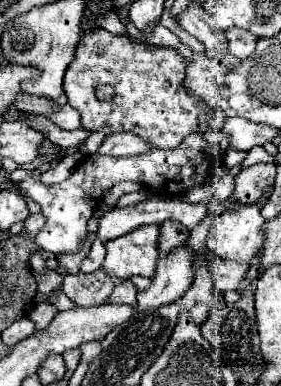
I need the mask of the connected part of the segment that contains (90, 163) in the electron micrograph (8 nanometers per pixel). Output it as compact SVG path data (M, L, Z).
M196 132L188 134L182 140L182 144L174 150L150 150L148 154L128 156L128 158L92 154L80 162L80 166L72 172L72 176L66 182L46 186L40 182L40 174L34 174L32 178L22 180L20 188L40 204L42 214L46 216L46 226L34 238L36 244L52 254L76 254L82 238L88 234L86 222L90 220L102 194L110 190L114 184L122 180L132 180L156 190L164 188L166 194L182 194L192 190L194 186L204 184L210 174L212 174L212 146L210 142L204 140L204 134Z

